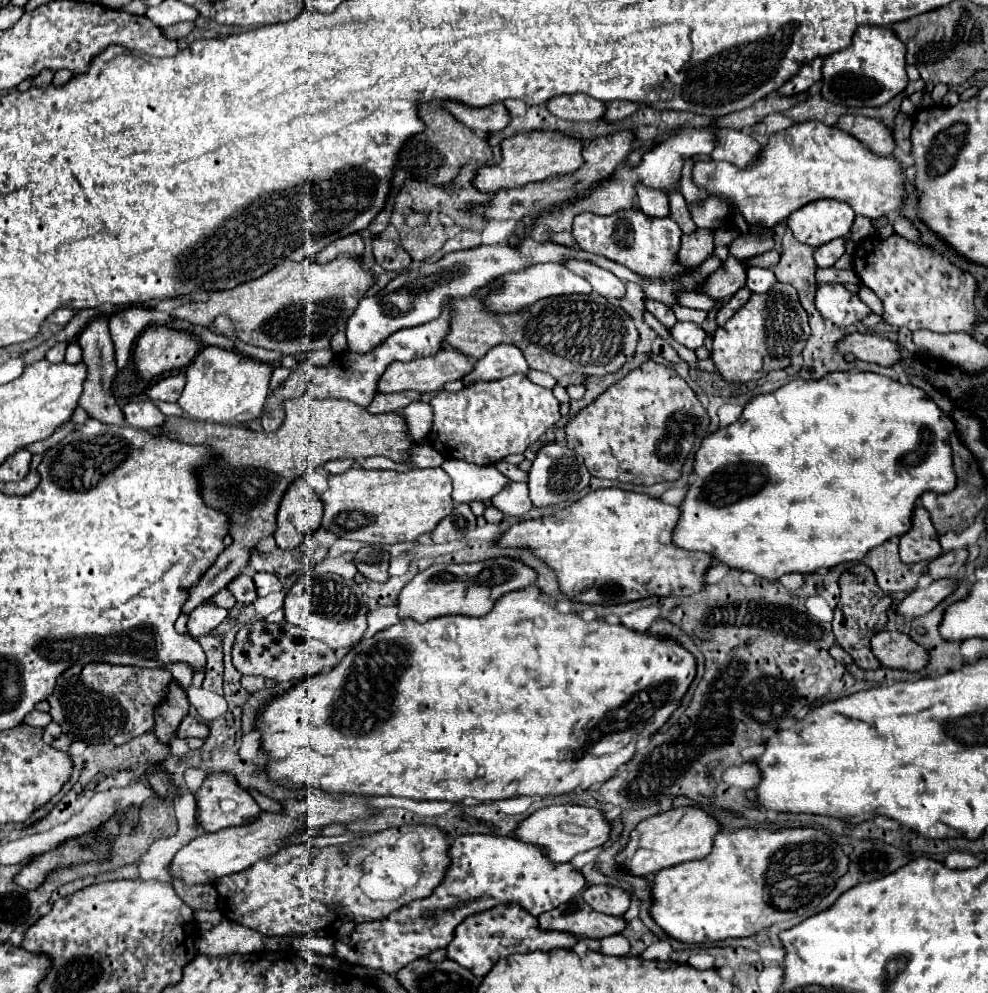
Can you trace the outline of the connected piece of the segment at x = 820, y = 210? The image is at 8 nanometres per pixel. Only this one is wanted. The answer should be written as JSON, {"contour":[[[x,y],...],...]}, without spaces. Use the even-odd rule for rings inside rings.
{"contour":[[[815,200],[795,210],[787,218],[787,226],[791,228],[795,240],[811,248],[819,248],[833,238],[847,236],[853,220],[855,212],[845,202]]]}

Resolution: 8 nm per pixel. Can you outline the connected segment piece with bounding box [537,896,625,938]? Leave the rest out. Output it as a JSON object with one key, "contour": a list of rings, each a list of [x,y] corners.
{"contour":[[[581,896],[569,900],[567,904],[561,904],[559,908],[553,908],[551,912],[543,912],[537,922],[541,930],[561,930],[587,938],[605,938],[625,928],[623,918],[595,912]]]}

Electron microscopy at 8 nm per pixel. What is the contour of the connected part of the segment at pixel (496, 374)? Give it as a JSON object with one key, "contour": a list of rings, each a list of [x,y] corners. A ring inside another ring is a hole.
{"contour":[[[499,344],[479,358],[473,370],[463,378],[463,384],[475,384],[477,380],[499,380],[511,374],[527,374],[529,366],[523,352],[511,344]]]}

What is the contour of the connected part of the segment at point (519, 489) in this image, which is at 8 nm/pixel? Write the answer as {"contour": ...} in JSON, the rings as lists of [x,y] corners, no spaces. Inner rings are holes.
{"contour":[[[507,482],[507,488],[491,500],[505,516],[525,516],[531,508],[529,492],[527,492],[527,482]]]}

